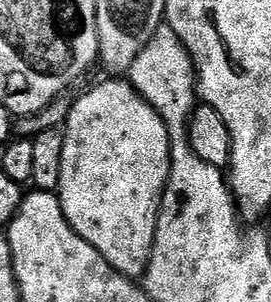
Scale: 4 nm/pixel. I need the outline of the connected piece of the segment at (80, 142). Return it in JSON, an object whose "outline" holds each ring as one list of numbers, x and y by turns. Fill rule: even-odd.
{"outline":[[129,81,102,82,87,94,73,99,64,123,64,160,60,164,60,184,56,191,68,224,116,272,138,280,146,273,158,227,158,210,170,175,170,137,164,120,130,85]]}

